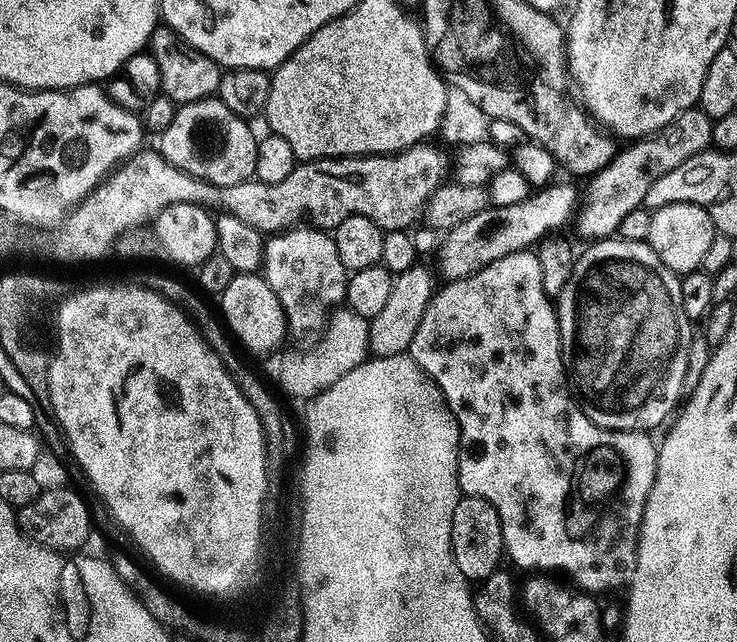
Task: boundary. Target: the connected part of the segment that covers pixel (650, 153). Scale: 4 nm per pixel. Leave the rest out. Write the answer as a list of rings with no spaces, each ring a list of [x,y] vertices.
[[[699,108],[688,109],[679,115],[678,118],[662,128],[659,133],[649,137],[643,137],[633,141],[626,150],[621,149],[616,157],[611,160],[602,171],[596,172],[585,183],[587,184],[585,192],[582,192],[579,206],[574,214],[574,225],[576,224],[577,234],[584,238],[586,242],[595,242],[597,240],[609,239],[613,237],[620,229],[622,218],[626,218],[630,211],[643,205],[646,192],[652,181],[652,173],[649,166],[657,161],[664,173],[669,173],[676,166],[680,166],[687,157],[692,157],[694,153],[703,152],[711,145],[711,131],[713,121]]]

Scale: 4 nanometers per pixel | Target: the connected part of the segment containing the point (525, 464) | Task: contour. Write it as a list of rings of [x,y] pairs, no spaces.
[[[525,250],[523,252],[515,252],[514,254],[506,254],[506,258],[498,258],[494,262],[490,262],[482,270],[478,270],[473,276],[467,276],[461,280],[453,280],[443,285],[445,288],[433,295],[430,303],[424,307],[424,313],[422,314],[422,322],[418,322],[418,330],[414,334],[414,338],[410,342],[408,352],[410,353],[413,362],[419,366],[419,368],[430,377],[435,384],[440,387],[440,392],[444,395],[444,401],[448,403],[448,408],[454,414],[454,418],[458,422],[460,427],[460,463],[458,465],[458,482],[460,483],[461,493],[465,496],[477,496],[482,498],[486,502],[490,502],[490,506],[494,506],[494,510],[498,510],[498,518],[502,522],[502,538],[504,539],[504,550],[505,553],[512,554],[512,551],[524,552],[527,548],[532,548],[535,544],[540,544],[544,540],[544,535],[548,532],[548,523],[551,522],[552,516],[556,516],[556,568],[557,573],[569,572],[573,576],[571,579],[575,581],[577,585],[583,591],[589,594],[601,594],[600,592],[608,592],[611,588],[623,589],[625,585],[631,581],[634,570],[636,569],[636,540],[640,536],[640,523],[642,522],[642,514],[644,513],[644,503],[646,498],[650,494],[652,484],[656,480],[656,454],[658,451],[657,445],[654,443],[653,437],[647,436],[644,432],[636,432],[633,436],[627,436],[624,432],[615,432],[612,428],[603,428],[600,424],[595,424],[578,405],[572,401],[572,396],[568,393],[568,384],[570,388],[570,380],[566,375],[566,356],[564,360],[564,348],[560,345],[560,324],[561,321],[558,319],[556,309],[553,301],[548,296],[546,290],[543,289],[542,280],[542,266],[539,265],[539,258],[537,253],[532,250]]]

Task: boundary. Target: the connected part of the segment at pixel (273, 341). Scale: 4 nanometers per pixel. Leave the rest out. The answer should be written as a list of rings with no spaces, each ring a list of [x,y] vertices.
[[[255,272],[239,273],[230,282],[230,286],[226,286],[226,290],[220,293],[218,303],[221,308],[219,311],[231,335],[235,337],[239,347],[245,353],[253,352],[256,356],[264,356],[267,352],[274,351],[280,343],[279,348],[285,343],[288,334],[288,320],[284,317],[282,302],[278,302],[278,294],[270,290],[263,275]]]

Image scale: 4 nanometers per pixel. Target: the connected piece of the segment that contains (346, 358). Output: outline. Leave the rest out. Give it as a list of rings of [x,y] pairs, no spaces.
[[[348,311],[340,312],[340,316],[332,320],[332,332],[328,332],[328,340],[324,340],[316,352],[308,352],[304,360],[292,360],[292,364],[288,364],[288,372],[284,372],[284,383],[279,387],[285,393],[297,396],[301,402],[307,402],[327,389],[324,384],[334,386],[334,382],[338,382],[336,376],[342,378],[364,363],[368,353],[368,321],[358,314],[348,316]]]

